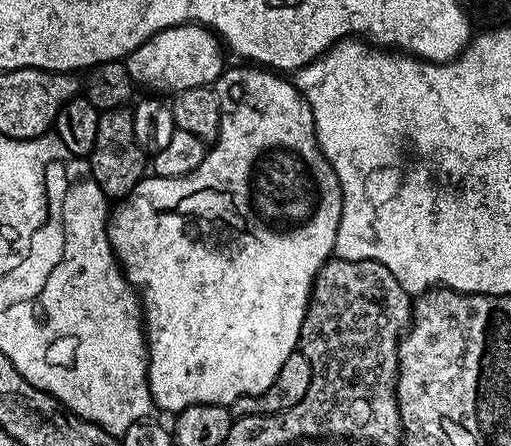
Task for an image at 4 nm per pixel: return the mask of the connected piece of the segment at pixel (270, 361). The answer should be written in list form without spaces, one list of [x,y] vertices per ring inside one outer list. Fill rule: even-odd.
[[[264,67],[248,68],[252,69],[225,68],[224,74],[216,80],[214,88],[216,97],[220,101],[220,130],[216,136],[214,147],[212,147],[216,149],[209,148],[204,154],[202,163],[198,163],[198,167],[194,171],[190,171],[190,175],[182,175],[181,177],[144,176],[117,204],[120,206],[117,209],[115,206],[111,210],[108,219],[108,238],[112,244],[112,252],[116,254],[116,259],[120,262],[120,267],[124,270],[124,275],[128,278],[128,282],[132,284],[132,288],[142,291],[142,320],[144,323],[144,336],[148,342],[148,386],[152,392],[152,404],[157,410],[165,409],[169,415],[178,414],[186,407],[194,407],[195,405],[226,405],[231,407],[240,397],[258,395],[262,391],[266,391],[266,387],[270,387],[270,383],[274,383],[274,379],[278,379],[278,371],[282,371],[282,363],[286,363],[286,359],[290,359],[290,355],[297,352],[300,344],[302,319],[308,310],[308,297],[312,293],[312,284],[316,278],[316,272],[333,256],[334,239],[338,235],[338,223],[342,219],[342,187],[338,183],[338,175],[334,175],[334,167],[330,167],[326,155],[322,155],[322,147],[318,143],[316,128],[314,127],[314,119],[316,117],[310,111],[306,99],[299,93],[291,80],[283,81],[280,78],[283,76],[279,72],[269,71]]]

